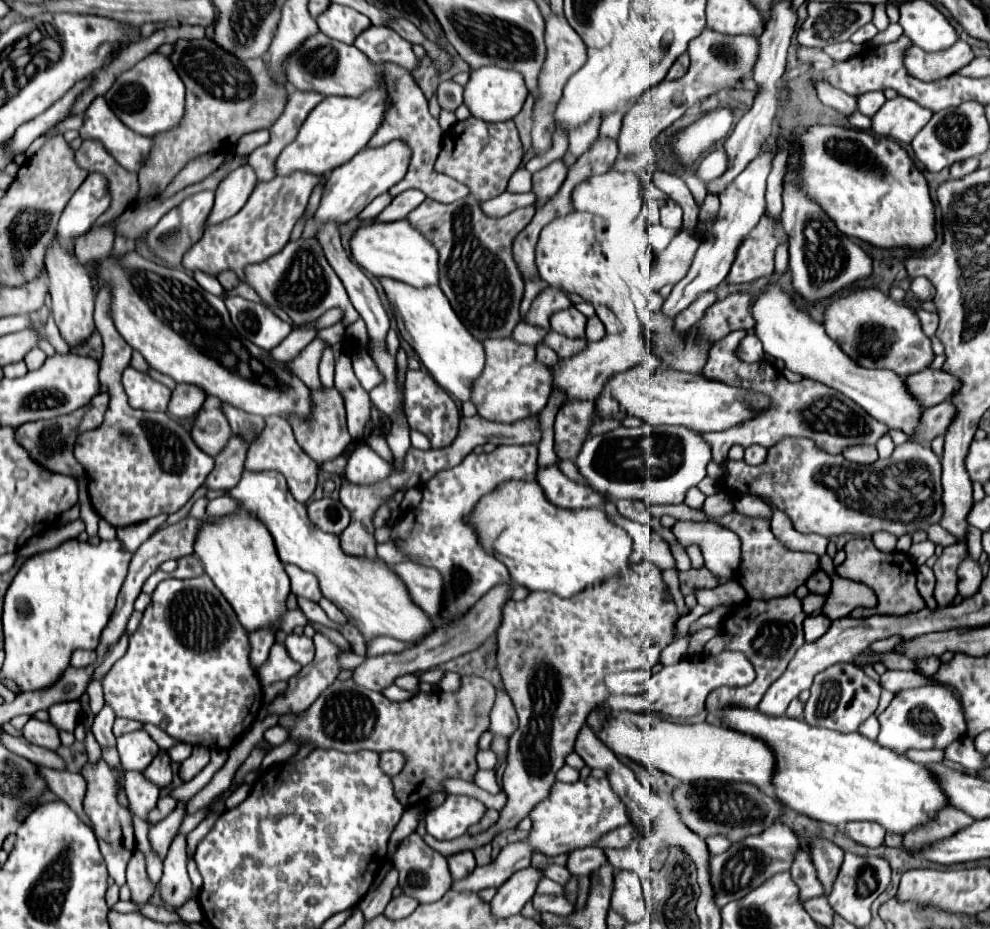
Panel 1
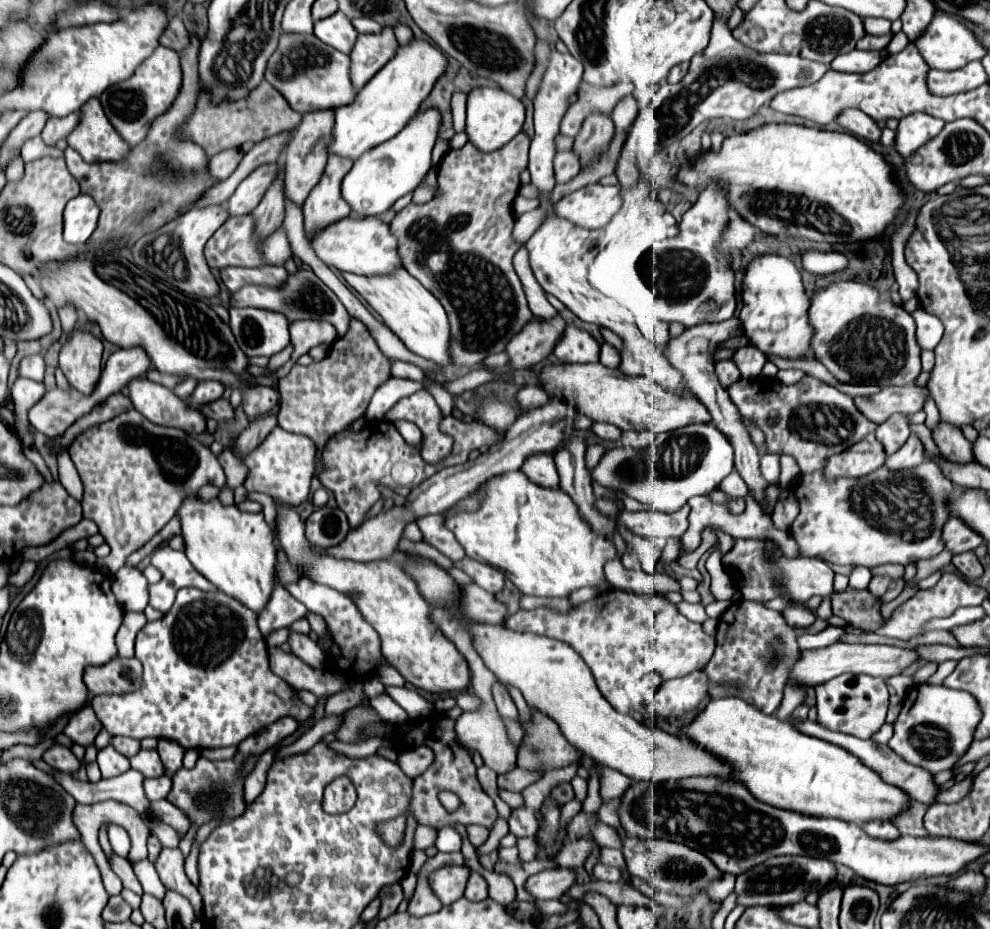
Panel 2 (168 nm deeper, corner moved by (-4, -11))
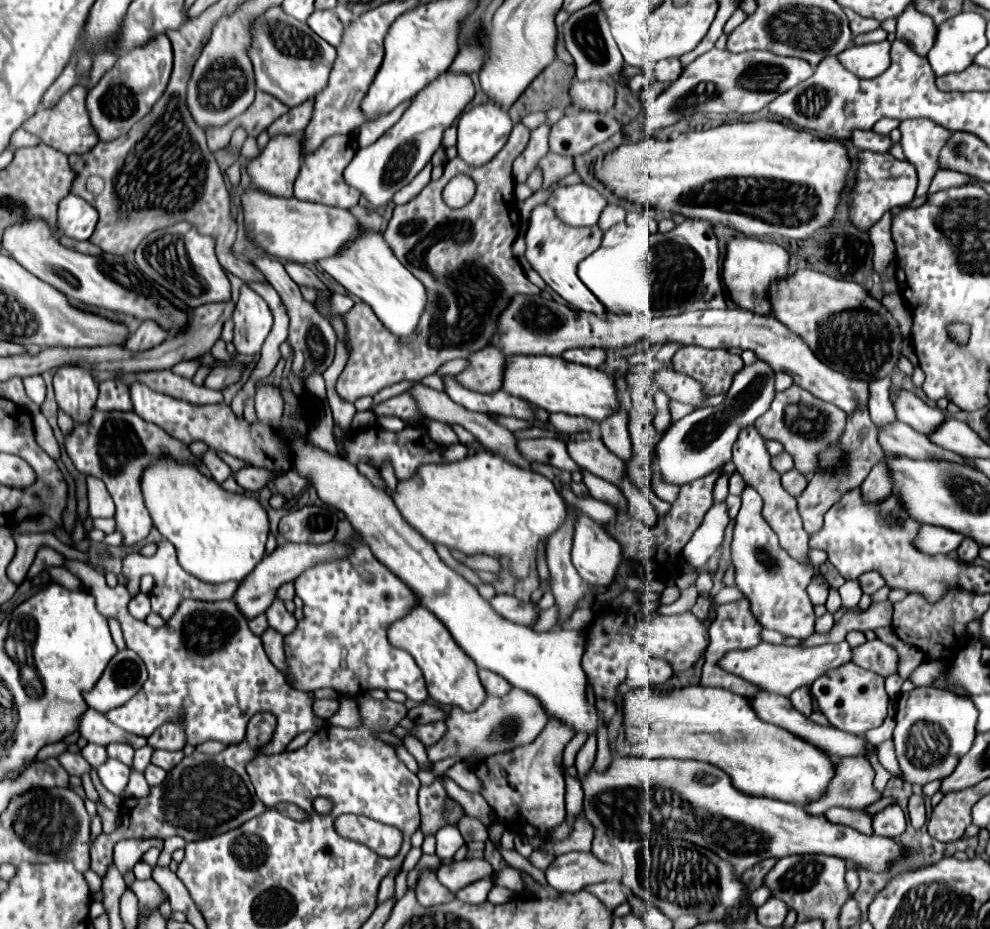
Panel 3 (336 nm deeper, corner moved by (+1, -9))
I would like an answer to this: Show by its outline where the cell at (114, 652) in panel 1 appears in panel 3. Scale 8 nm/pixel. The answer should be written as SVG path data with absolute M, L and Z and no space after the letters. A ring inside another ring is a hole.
M140 593L140 595L132 597L130 603L128 603L128 611L136 619L146 619L146 615L150 613L150 599L148 599L148 595Z

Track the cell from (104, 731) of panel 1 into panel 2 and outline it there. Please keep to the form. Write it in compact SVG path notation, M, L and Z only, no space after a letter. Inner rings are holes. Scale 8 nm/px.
M107 745L105 749L99 751L99 755L97 755L97 763L99 763L101 775L103 775L105 779L109 779L109 777L117 777L117 775L129 771L129 767L131 767L131 765L129 765L129 759L123 757L121 753L117 753L111 745Z

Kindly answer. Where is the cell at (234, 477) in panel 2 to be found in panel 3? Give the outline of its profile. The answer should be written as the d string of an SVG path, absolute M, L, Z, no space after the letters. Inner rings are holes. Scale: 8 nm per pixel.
M242 467L242 469L238 469L238 471L232 473L232 477L236 479L236 483L240 487L244 487L246 491L258 491L258 489L262 489L270 481L268 475L270 473L266 473L266 469L256 469L256 467Z

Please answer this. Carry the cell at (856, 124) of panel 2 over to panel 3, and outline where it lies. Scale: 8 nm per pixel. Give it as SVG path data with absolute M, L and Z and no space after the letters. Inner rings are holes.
M854 129L852 131L852 143L858 149L868 149L868 151L876 151L876 153L888 153L892 141L890 137L880 139L880 135L876 135L874 131L864 131L864 129Z

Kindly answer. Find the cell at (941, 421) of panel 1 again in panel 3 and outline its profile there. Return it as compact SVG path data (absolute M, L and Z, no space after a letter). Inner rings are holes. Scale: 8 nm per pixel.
M884 461L876 463L866 481L862 483L862 493L870 501L882 501L892 491L892 477L888 477L888 469L884 469Z

